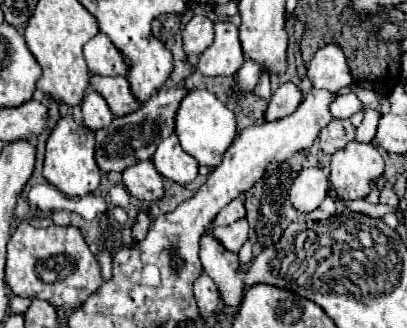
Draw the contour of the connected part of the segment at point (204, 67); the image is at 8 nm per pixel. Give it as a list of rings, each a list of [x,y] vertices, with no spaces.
[[[220,21],[214,25],[214,29],[216,29],[214,43],[200,55],[198,71],[208,77],[216,75],[230,77],[244,63],[244,53],[238,39],[238,27],[230,21]]]

